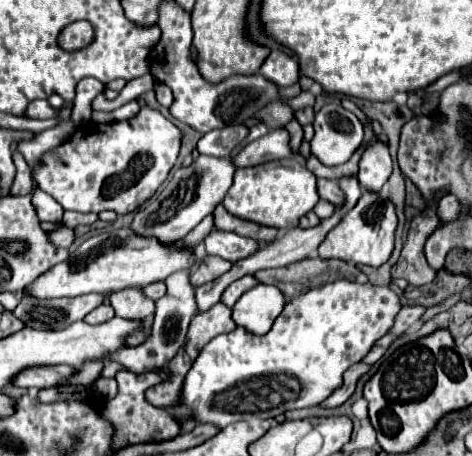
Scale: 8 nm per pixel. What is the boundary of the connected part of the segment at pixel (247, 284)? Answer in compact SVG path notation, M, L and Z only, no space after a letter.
M245 275L245 277L237 279L235 283L231 283L231 285L225 289L225 293L223 293L223 297L221 297L221 303L225 303L227 307L233 307L235 301L237 301L245 291L253 289L255 285L259 285L259 281L257 281L253 275Z

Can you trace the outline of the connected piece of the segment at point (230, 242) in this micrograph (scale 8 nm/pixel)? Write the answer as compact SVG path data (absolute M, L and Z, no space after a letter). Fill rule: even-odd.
M213 231L203 239L203 243L205 243L205 249L209 255L223 257L231 263L245 259L245 257L253 255L255 251L259 251L257 241L241 237L237 233L227 233L227 231Z

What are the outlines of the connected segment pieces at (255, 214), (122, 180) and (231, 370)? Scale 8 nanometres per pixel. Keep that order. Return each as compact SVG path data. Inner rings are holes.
M299 159L271 161L257 167L237 169L233 187L229 189L229 195L225 195L223 199L223 207L235 217L255 221L259 225L289 229L319 201L315 181L317 177Z
M141 107L139 113L131 119L115 121L115 123L95 123L89 121L81 127L75 129L75 133L55 147L53 151L47 151L41 157L41 165L35 169L35 181L39 189L55 197L63 209L69 211L105 211L111 209L115 213L129 213L141 207L147 199L153 197L157 187L167 179L169 171L173 169L179 149L183 143L183 131L175 127L161 111L151 109L151 107Z
M333 281L307 291L305 295L287 299L283 313L273 323L269 333L253 335L245 327L237 327L231 333L213 337L199 351L193 367L185 375L179 401L163 407L163 411L175 421L193 419L195 423L209 423L223 429L243 419L277 417L289 409L319 405L343 383L343 373L353 363L359 363L369 353L371 345L389 331L399 309L401 301L389 287L375 287L371 283L359 285L353 281Z

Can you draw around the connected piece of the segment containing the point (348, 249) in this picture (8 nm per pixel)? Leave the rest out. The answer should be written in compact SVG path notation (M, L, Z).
M363 191L357 205L347 211L343 221L329 231L325 241L319 245L319 257L323 259L343 259L353 263L363 263L371 267L383 265L391 253L395 243L395 231L397 231L397 215L395 205L389 199L383 199L381 195L373 191Z

